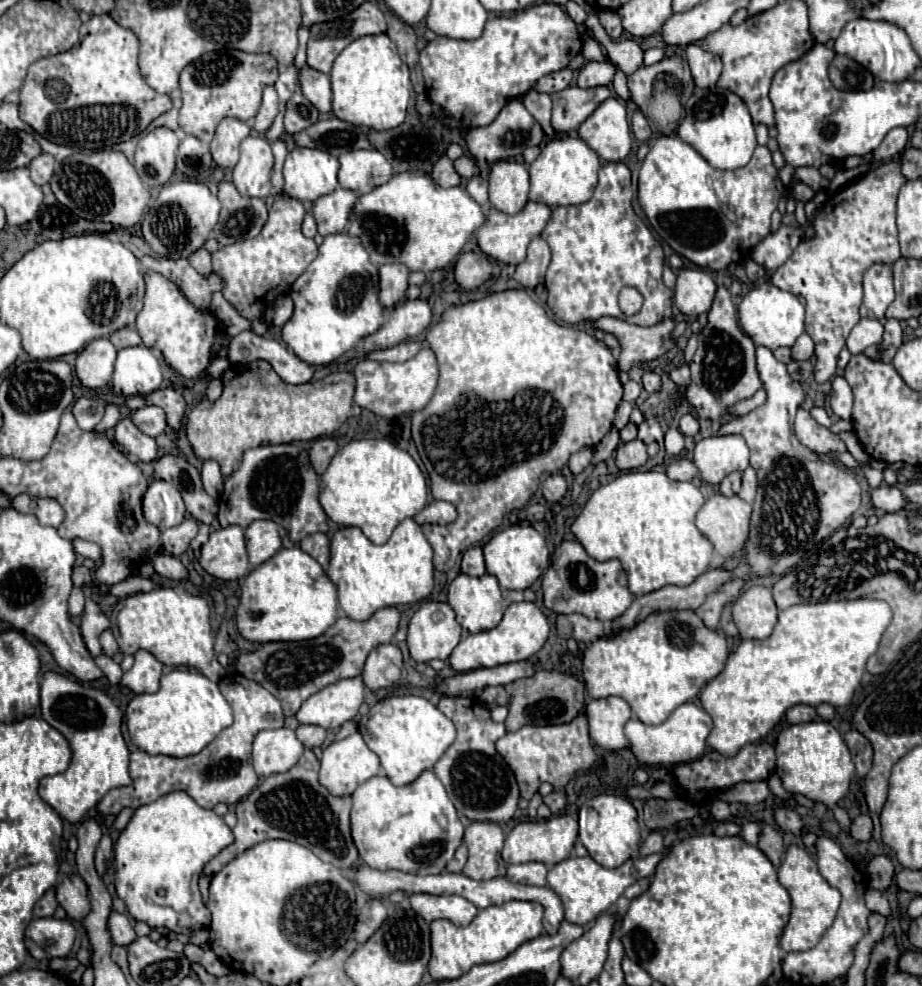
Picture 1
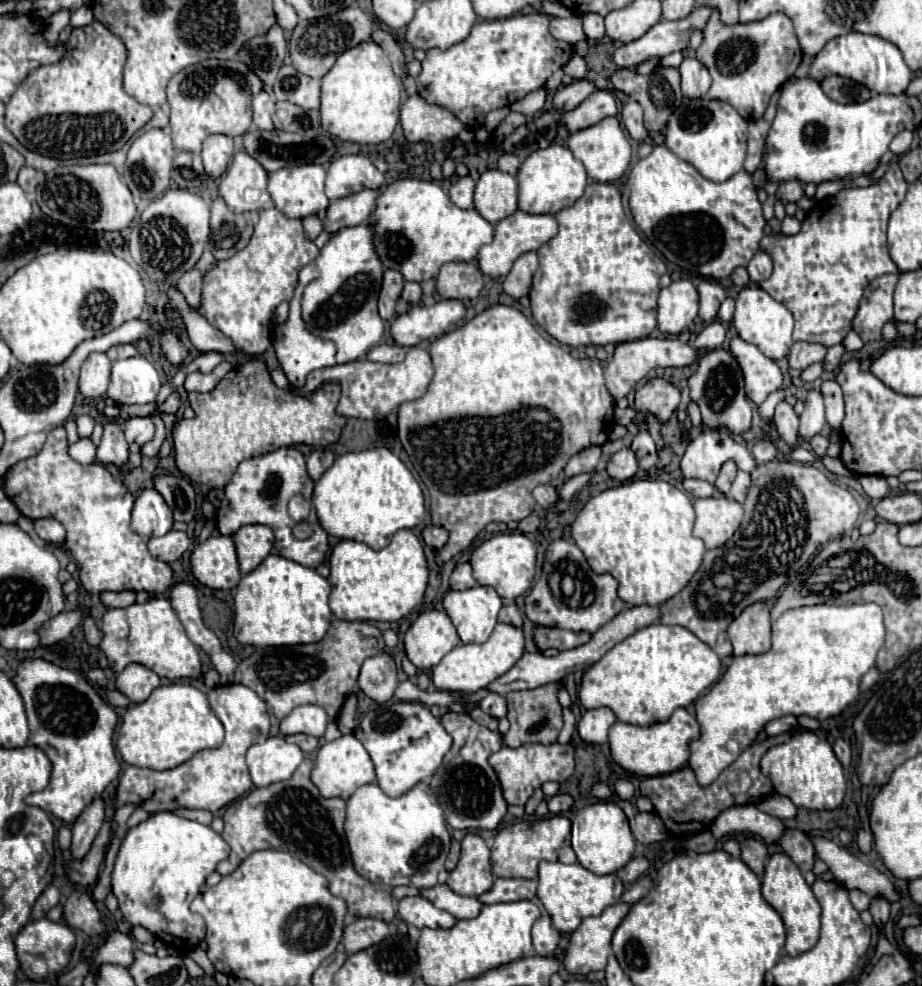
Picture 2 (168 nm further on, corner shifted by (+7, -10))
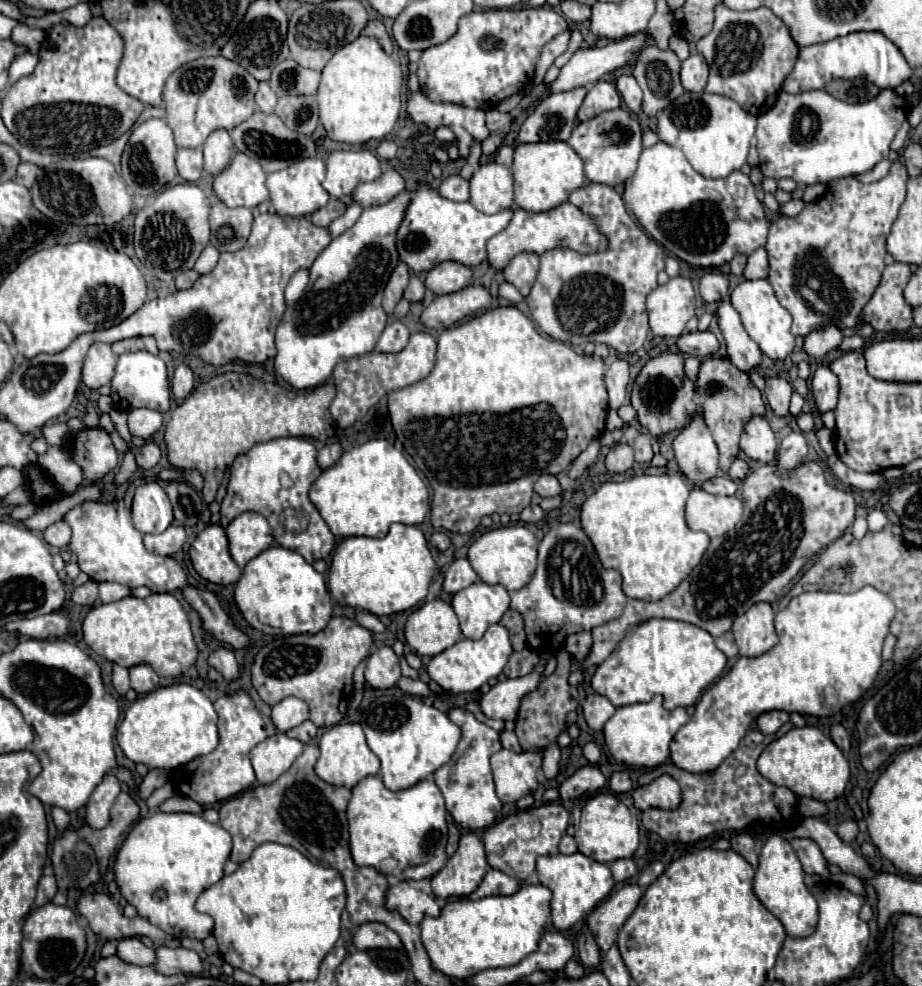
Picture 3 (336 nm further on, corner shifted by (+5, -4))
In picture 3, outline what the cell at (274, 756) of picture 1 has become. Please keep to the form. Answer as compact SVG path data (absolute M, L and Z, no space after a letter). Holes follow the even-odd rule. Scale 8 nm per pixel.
M282 732L260 742L252 752L252 766L260 784L272 784L280 774L284 774L292 762L302 754L304 744L300 740L288 738Z

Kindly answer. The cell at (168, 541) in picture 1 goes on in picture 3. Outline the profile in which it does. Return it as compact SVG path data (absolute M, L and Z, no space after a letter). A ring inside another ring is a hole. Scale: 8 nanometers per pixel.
M168 526L162 534L146 534L144 546L148 552L162 554L162 556L174 556L186 542L186 532L182 526Z

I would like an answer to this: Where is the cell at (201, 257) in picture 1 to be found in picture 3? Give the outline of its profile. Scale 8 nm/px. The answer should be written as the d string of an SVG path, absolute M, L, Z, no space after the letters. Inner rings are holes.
M196 270L180 272L180 276L176 276L176 288L178 288L178 290L186 290L186 288L190 288L190 286L196 282L198 276L200 276L200 274L198 274Z

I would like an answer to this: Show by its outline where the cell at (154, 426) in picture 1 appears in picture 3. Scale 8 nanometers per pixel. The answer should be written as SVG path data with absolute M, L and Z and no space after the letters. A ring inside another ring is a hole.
M138 408L128 414L128 430L132 436L138 438L150 438L154 432L160 430L162 422L164 422L162 414L148 408Z

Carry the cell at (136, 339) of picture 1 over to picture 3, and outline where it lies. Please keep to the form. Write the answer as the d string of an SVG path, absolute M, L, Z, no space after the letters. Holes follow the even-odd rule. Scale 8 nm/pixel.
M138 336L138 338L128 338L128 340L118 340L112 344L114 354L124 354L124 352L134 352L134 350L146 350L152 354L158 354L156 340L152 336Z

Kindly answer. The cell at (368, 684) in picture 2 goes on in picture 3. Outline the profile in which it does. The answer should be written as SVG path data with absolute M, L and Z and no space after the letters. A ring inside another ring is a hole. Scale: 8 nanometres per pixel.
M390 646L374 650L366 664L366 682L376 690L392 688L400 678L400 662Z

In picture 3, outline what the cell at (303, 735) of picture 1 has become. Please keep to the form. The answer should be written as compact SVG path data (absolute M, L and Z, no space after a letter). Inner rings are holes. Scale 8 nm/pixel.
M306 720L304 724L300 724L300 726L292 728L292 730L288 730L286 734L292 736L292 738L296 738L296 740L300 740L300 742L304 742L304 744L308 744L308 742L314 740L316 732L318 732L318 728L316 728L310 720Z

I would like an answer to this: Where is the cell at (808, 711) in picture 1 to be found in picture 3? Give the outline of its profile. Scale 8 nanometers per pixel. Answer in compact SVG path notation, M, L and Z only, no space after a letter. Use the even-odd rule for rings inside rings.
M772 710L772 712L764 712L756 718L756 724L758 724L758 730L764 732L764 734L774 734L780 726L782 726L782 720L780 720L780 712Z

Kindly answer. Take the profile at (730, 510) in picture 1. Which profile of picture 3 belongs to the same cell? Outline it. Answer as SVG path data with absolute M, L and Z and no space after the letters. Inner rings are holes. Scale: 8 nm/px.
M700 486L690 490L686 500L686 524L708 536L724 536L742 516L742 500L738 496L714 496Z

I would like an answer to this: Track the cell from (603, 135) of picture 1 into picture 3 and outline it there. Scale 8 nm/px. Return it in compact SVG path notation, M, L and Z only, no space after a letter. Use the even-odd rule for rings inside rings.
M614 108L594 116L588 122L580 122L568 140L570 148L582 158L584 174L590 182L608 184L612 188L624 184L636 170L638 156L642 152L642 128L638 118L626 108Z

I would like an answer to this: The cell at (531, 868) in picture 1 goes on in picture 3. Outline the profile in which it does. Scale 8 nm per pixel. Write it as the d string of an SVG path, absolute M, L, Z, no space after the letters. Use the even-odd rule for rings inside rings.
M490 868L482 880L482 884L476 888L476 892L472 892L468 898L472 900L478 900L478 898L484 898L484 896L498 896L498 894L504 894L504 896L510 896L514 894L516 890L520 888L520 882L514 880L512 876L500 872L500 870L494 870Z

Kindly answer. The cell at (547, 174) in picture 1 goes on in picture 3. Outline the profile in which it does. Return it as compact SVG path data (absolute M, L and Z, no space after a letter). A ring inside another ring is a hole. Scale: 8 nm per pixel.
M536 142L518 144L514 150L514 202L526 212L548 212L584 184L584 164L566 142Z

